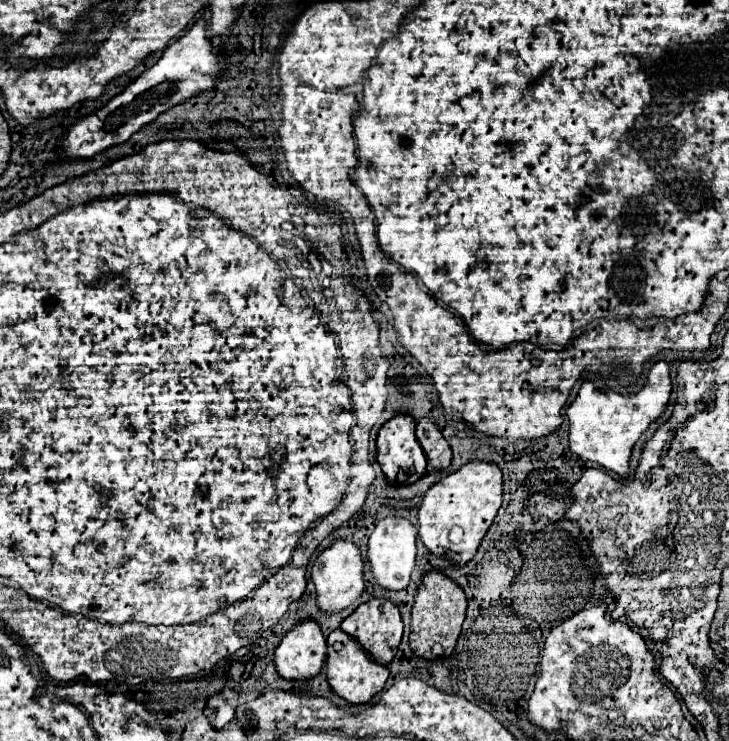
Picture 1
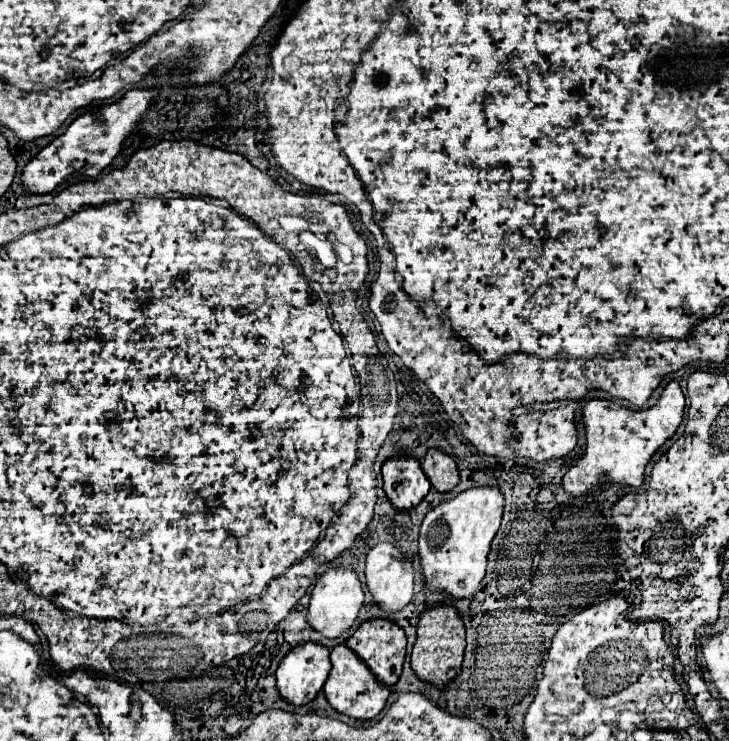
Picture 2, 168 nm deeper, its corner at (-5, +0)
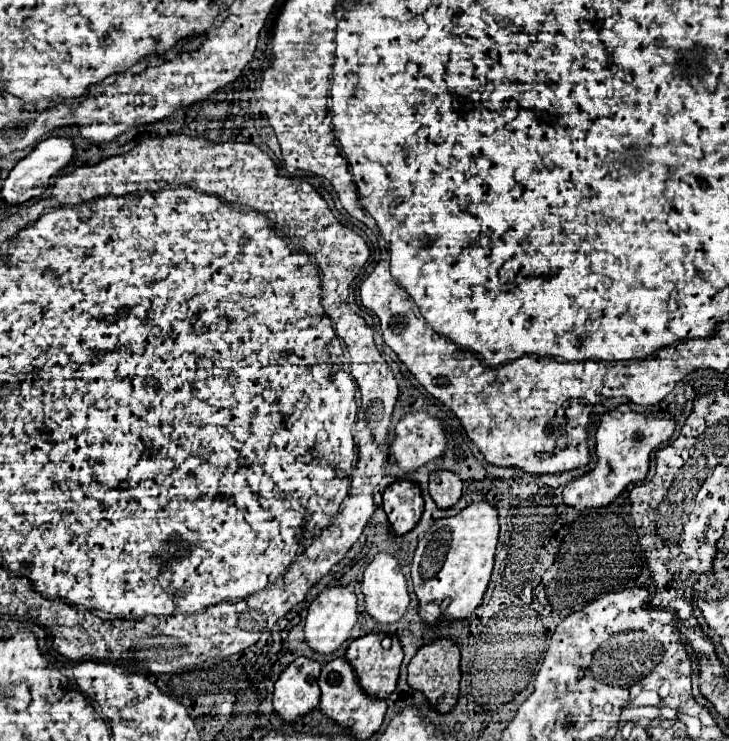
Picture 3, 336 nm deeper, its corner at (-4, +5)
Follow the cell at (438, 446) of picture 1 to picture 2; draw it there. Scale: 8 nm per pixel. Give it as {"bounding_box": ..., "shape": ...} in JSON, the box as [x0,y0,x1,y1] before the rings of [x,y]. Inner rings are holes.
{"bounding_box":[422,449,458,493],"shape":[[[430,449],[422,461],[422,471],[428,477],[430,485],[438,491],[438,493],[446,493],[452,491],[458,481],[458,469],[456,463],[450,455],[444,455],[440,449]]]}

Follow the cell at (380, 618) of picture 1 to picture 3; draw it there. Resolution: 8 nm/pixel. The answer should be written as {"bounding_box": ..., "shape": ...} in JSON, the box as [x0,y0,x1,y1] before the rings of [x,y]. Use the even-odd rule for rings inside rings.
{"bounding_box":[347,632,403,698],"shape":[[[369,632],[361,638],[355,638],[349,648],[347,648],[347,660],[351,662],[351,666],[357,672],[359,684],[363,686],[363,690],[371,696],[377,698],[387,698],[397,684],[399,678],[399,666],[403,660],[403,648],[401,642],[395,634],[385,634],[385,632]]]}

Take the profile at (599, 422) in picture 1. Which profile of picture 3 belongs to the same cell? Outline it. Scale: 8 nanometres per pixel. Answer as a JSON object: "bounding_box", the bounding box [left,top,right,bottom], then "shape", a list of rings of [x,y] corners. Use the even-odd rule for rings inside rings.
{"bounding_box":[563,404,675,510],"shape":[[[621,404],[617,410],[605,412],[595,432],[597,464],[593,470],[585,472],[579,478],[573,478],[565,486],[563,500],[577,510],[607,506],[623,492],[627,484],[645,480],[651,452],[659,448],[661,442],[667,442],[673,436],[673,432],[675,432],[675,418],[671,416],[645,416],[633,412],[627,404]]]}

